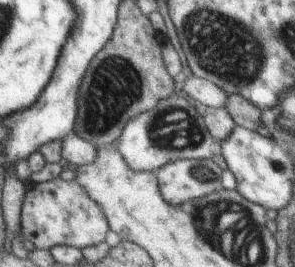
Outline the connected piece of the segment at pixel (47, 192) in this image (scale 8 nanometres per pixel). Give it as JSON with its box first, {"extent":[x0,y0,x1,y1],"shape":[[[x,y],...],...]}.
{"extent":[20,176,111,251],"shape":[[[59,176],[51,181],[32,184],[20,200],[20,209],[25,239],[39,249],[51,251],[57,246],[78,249],[96,246],[106,241],[111,230],[104,209],[86,193],[84,187],[76,180],[66,181]]]}

